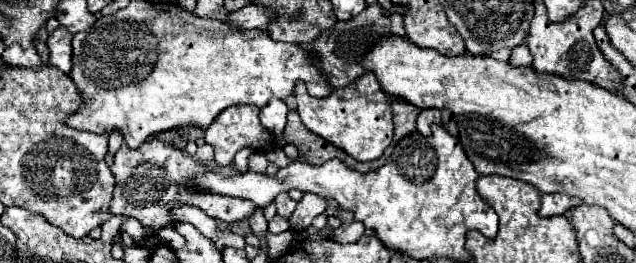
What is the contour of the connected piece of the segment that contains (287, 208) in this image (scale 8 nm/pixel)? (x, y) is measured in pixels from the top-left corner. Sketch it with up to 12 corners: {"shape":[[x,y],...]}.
{"shape":[[286,192],[276,196],[282,218],[292,214],[296,202]]}

